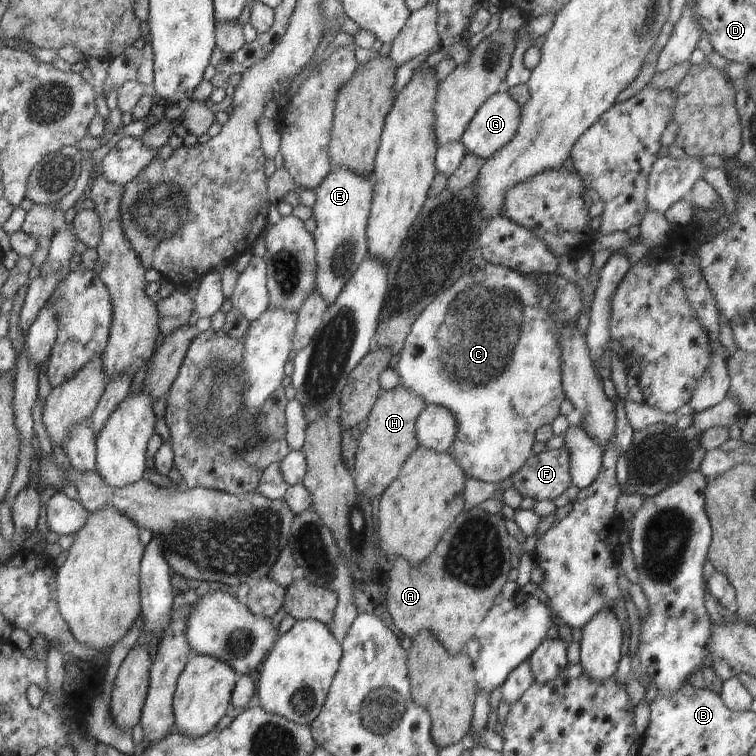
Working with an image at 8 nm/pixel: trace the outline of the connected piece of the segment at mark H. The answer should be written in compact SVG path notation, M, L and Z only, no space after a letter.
M400 381L398 386L390 389L381 389L381 392L368 415L368 424L361 438L357 441L356 458L353 473L356 490L364 494L366 498L381 496L390 483L398 478L404 462L410 458L410 454L419 447L419 439L416 438L416 420L422 410L426 408L426 402L404 388Z

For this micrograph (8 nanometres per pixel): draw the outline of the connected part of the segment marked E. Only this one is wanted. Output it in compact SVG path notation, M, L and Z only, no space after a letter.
M338 166L330 170L314 192L316 202L311 209L316 219L316 230L311 235L314 237L317 252L315 288L326 300L327 306L330 306L368 254L366 231L374 180L370 179L370 175L354 174L354 170L348 170L346 166Z

